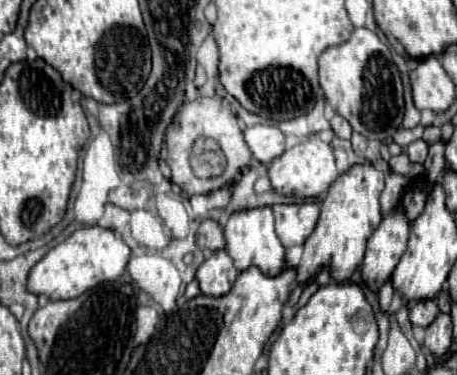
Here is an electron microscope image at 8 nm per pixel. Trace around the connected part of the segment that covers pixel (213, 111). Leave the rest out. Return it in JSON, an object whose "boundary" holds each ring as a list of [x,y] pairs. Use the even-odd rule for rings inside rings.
{"boundary":[[[196,98],[192,102],[182,104],[182,110],[176,112],[174,122],[166,128],[166,146],[168,146],[166,164],[170,166],[170,172],[172,172],[172,184],[180,186],[188,194],[200,194],[200,192],[210,192],[214,188],[220,188],[234,172],[238,172],[242,166],[246,166],[252,160],[252,152],[250,152],[250,148],[246,146],[246,142],[242,138],[242,130],[238,128],[236,116],[232,112],[228,112],[214,98]],[[198,136],[212,136],[214,140],[218,140],[218,144],[220,144],[226,160],[228,160],[226,172],[218,180],[212,180],[212,182],[210,180],[198,180],[192,174],[192,168],[188,164],[188,156],[190,156],[190,146]]]}

